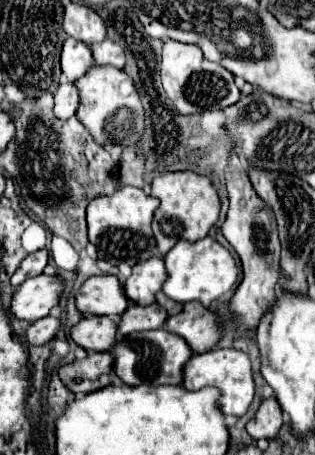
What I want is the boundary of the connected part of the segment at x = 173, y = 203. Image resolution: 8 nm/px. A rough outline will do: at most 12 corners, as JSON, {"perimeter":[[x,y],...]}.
{"perimeter":[[206,176],[154,178],[152,232],[160,256],[208,236],[220,198]]}

